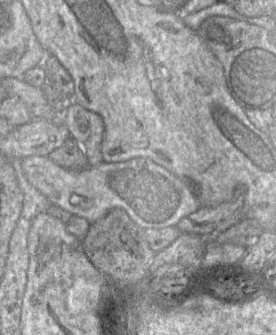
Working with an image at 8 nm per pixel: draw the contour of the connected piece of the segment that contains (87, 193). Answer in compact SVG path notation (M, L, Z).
M28 156L21 161L27 181L44 195L50 204L56 205L72 215L85 218L92 224L114 208L122 209L140 228L164 228L176 226L178 222L201 206L191 190L167 169L153 161L137 157L123 162L101 162L82 170L64 169L53 163L47 156Z

